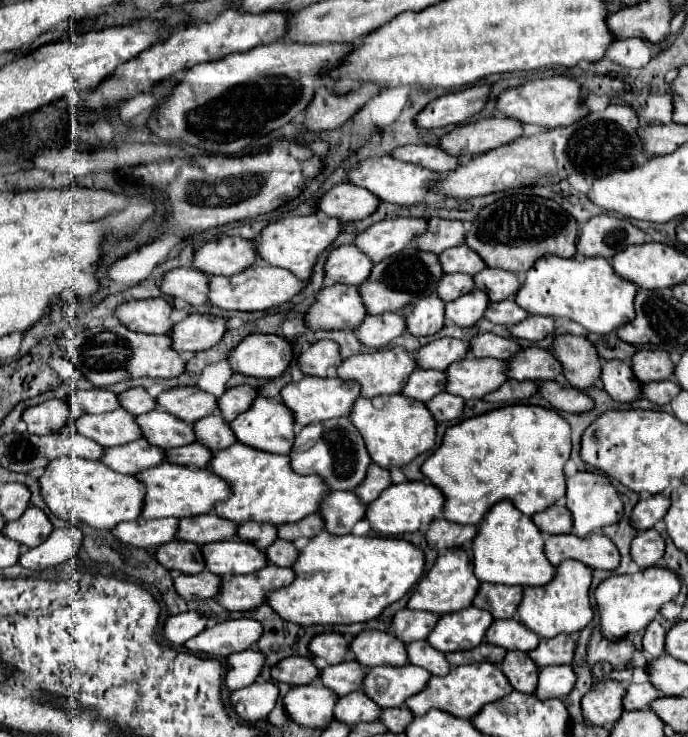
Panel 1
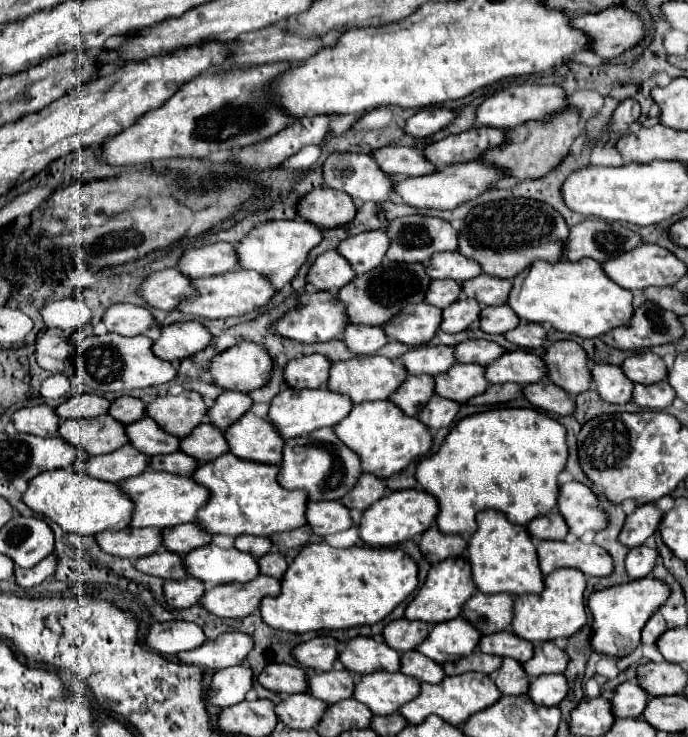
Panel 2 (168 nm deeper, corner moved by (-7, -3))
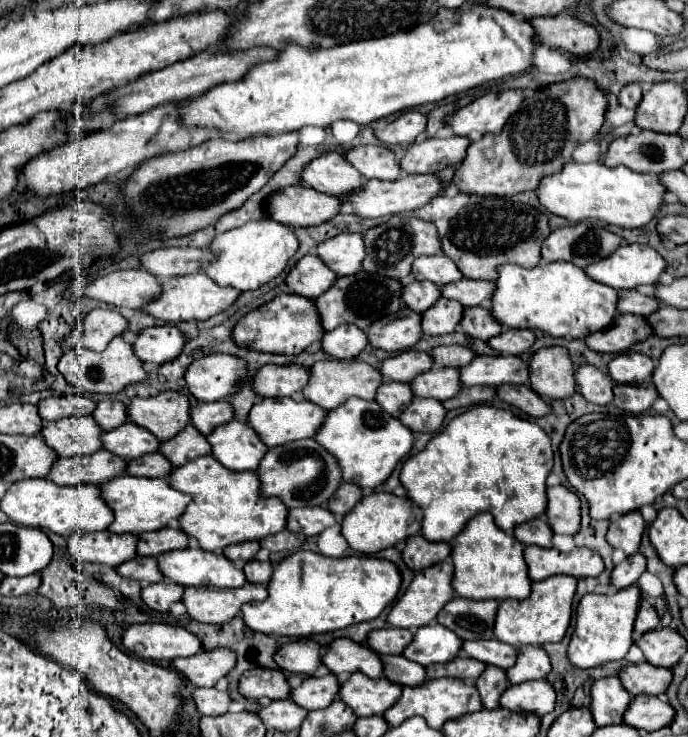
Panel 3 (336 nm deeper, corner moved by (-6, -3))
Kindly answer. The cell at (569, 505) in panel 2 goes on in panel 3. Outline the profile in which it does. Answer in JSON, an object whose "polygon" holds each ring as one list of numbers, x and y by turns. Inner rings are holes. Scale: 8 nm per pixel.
{"polygon":[[565,485,547,489,547,517,555,533,577,535,581,531,581,501,575,491]]}

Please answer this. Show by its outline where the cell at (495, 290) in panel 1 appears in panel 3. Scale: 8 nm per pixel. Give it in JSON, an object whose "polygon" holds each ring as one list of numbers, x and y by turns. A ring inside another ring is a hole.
{"polygon":[[467,277,441,287,443,297,463,303,463,307,489,305,493,291,495,291,493,281,475,281,475,279,467,279]]}

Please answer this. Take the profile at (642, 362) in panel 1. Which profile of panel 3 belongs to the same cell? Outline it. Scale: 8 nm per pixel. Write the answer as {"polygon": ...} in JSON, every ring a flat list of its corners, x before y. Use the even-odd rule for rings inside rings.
{"polygon":[[621,353,609,365,609,375,615,383,641,383,641,381,619,381,619,379,651,379,655,363,643,353]]}

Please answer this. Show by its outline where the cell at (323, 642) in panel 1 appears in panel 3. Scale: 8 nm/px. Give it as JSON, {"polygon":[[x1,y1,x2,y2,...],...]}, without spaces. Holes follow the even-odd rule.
{"polygon":[[299,639,279,647,275,661,283,671,311,675,321,665,321,645,313,639]]}

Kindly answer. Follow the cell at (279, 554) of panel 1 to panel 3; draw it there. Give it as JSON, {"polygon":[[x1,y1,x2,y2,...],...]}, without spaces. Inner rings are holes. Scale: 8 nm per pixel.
{"polygon":[[249,561,249,563,245,563,243,571,245,571,247,581,267,585,273,575,273,565,271,565,271,561]]}

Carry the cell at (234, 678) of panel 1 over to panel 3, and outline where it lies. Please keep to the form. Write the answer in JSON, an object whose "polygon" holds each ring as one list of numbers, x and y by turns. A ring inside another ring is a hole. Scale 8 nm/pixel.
{"polygon":[[201,687,193,693,193,699,197,703,197,711,201,715,223,715,229,711,229,689,217,689,217,687]]}

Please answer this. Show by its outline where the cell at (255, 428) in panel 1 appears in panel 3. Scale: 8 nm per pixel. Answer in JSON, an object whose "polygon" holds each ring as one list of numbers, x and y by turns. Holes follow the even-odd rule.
{"polygon":[[237,419,217,427,207,441,213,447,213,457,233,471,255,471,269,451,253,427]]}

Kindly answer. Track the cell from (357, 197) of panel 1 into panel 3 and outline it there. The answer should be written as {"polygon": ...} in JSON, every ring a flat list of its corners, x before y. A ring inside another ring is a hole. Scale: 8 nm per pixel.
{"polygon":[[293,185,267,199,267,215,293,229,321,225,341,211,339,197,329,197,311,187]]}

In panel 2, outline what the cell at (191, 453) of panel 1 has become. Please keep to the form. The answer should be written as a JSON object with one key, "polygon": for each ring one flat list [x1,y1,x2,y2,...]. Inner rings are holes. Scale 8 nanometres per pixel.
{"polygon":[[176,451,176,453,170,453,170,455,154,455,154,457,150,457,148,465,154,471,166,471,166,473,188,475,188,477,196,469,196,461,182,451]]}

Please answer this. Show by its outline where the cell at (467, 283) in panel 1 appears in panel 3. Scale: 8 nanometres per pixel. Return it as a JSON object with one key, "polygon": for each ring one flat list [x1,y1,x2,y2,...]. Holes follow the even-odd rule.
{"polygon":[[411,281,405,287,405,305,417,313,425,313,441,297,441,287,431,281]]}

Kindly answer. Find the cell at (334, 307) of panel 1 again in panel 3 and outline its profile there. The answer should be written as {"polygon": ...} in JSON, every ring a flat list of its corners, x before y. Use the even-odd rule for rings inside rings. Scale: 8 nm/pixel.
{"polygon":[[281,293,273,301,245,315,233,331,233,337,239,345,267,353,283,353,283,355,297,355,311,345,319,345,323,335,325,329,321,325,321,315,315,301,287,293]]}

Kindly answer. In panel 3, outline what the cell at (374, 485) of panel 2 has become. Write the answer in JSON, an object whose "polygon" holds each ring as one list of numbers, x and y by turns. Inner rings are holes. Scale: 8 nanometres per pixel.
{"polygon":[[343,483,337,493,333,495,333,499,329,499,329,509,333,513,337,513,337,519,343,519,363,497,363,489,355,483]]}

